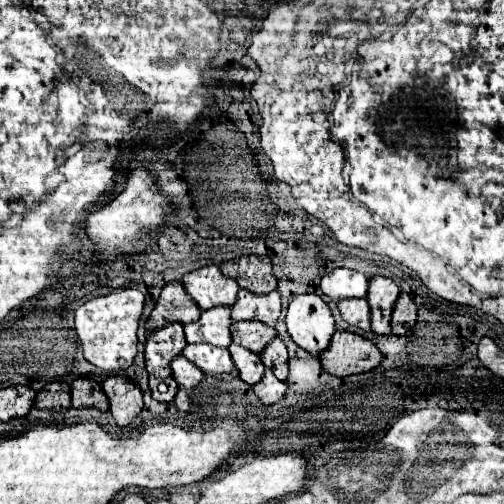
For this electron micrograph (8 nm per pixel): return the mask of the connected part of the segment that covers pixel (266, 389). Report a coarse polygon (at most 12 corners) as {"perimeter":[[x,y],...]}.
{"perimeter":[[272,368],[252,386],[262,404],[276,404],[286,394],[286,382]]}

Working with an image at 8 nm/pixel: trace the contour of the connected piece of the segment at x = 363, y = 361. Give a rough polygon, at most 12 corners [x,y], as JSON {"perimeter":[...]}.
{"perimeter":[[334,332],[320,352],[324,370],[350,376],[376,368],[378,348]]}

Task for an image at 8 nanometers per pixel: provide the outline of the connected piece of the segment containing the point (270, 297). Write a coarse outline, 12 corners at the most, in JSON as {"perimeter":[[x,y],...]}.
{"perimeter":[[238,290],[232,320],[258,320],[274,326],[280,294]]}

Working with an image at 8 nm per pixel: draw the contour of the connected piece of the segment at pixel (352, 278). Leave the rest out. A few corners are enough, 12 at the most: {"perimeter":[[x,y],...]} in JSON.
{"perimeter":[[350,268],[326,274],[320,288],[326,296],[364,298],[368,278]]}

